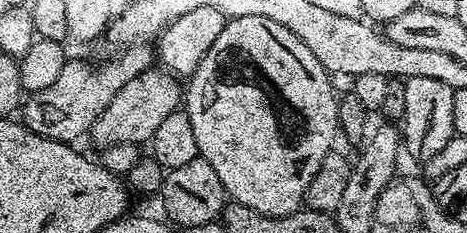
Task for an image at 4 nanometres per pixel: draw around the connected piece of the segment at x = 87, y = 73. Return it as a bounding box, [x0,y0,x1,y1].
[22,44,149,143]

